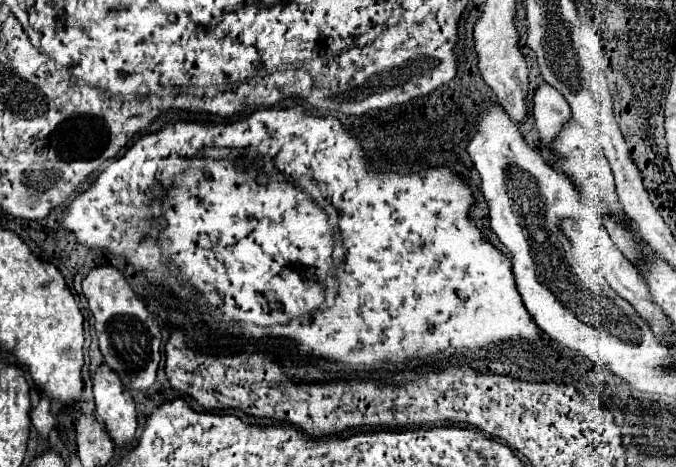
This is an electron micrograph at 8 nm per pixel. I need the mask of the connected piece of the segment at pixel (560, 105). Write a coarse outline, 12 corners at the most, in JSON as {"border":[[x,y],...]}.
{"border":[[546,82],[534,92],[534,124],[548,148],[570,120],[564,96]]}

